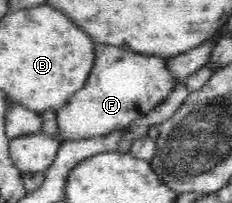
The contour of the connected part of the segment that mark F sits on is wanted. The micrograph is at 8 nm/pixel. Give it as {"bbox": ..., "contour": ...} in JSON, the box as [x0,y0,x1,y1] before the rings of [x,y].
{"bbox":[55,44,176,141],"contour":[[[98,44],[98,64],[95,63],[85,88],[55,110],[60,140],[82,141],[121,131],[128,123],[158,106],[158,102],[176,88],[164,62],[166,60],[134,56],[124,48]]]}

